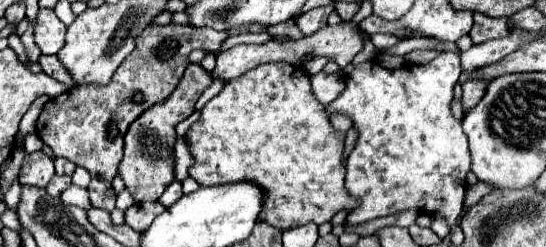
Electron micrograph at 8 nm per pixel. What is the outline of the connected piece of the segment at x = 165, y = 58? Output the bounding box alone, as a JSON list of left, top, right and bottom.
[37,25,227,209]

